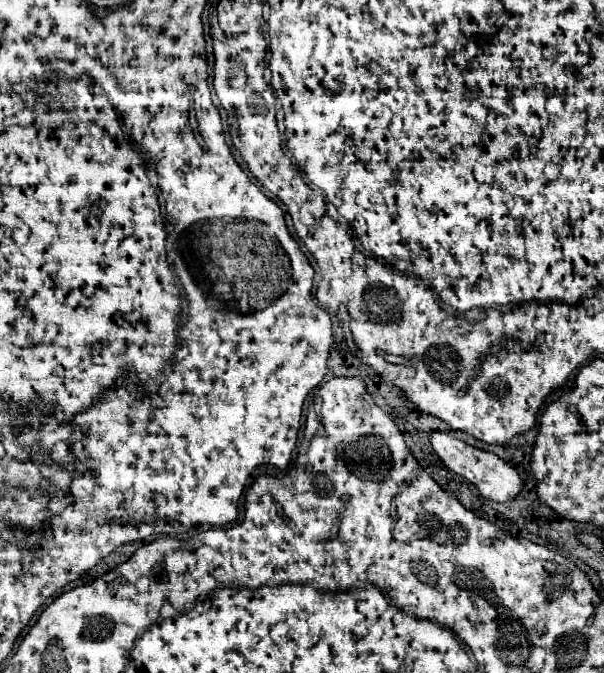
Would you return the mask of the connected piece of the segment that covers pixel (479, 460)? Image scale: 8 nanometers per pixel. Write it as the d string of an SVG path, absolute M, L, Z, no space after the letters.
M433 432L431 436L431 444L433 444L433 450L437 452L437 456L443 460L443 464L453 470L455 474L467 478L471 484L475 484L475 488L489 500L493 502L507 502L511 498L515 498L521 488L523 488L523 480L519 478L519 474L505 462L501 460L499 456L491 454L491 452L485 452L485 450L479 450L475 446L469 446L449 434L439 434L439 432Z

